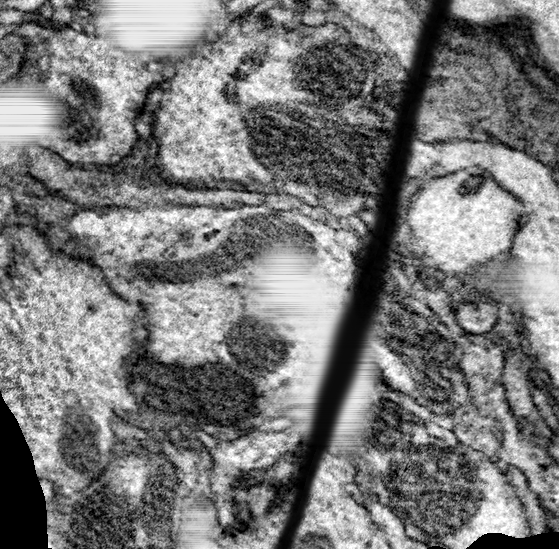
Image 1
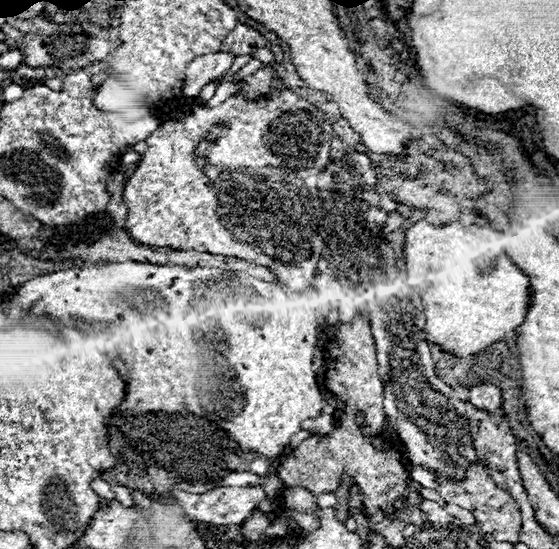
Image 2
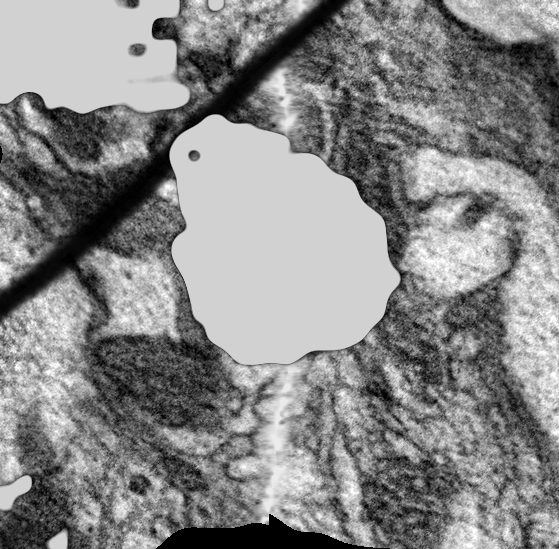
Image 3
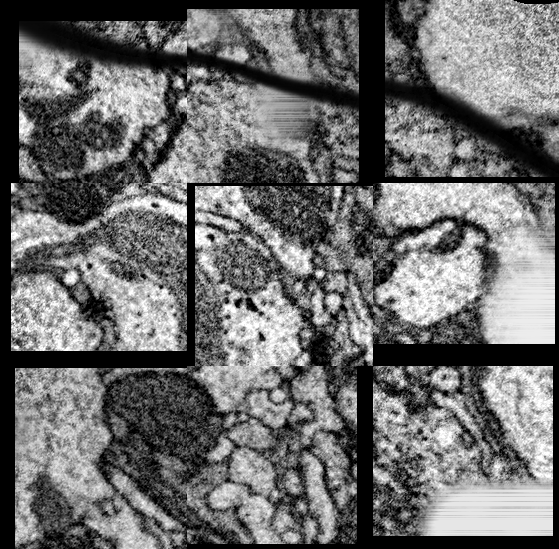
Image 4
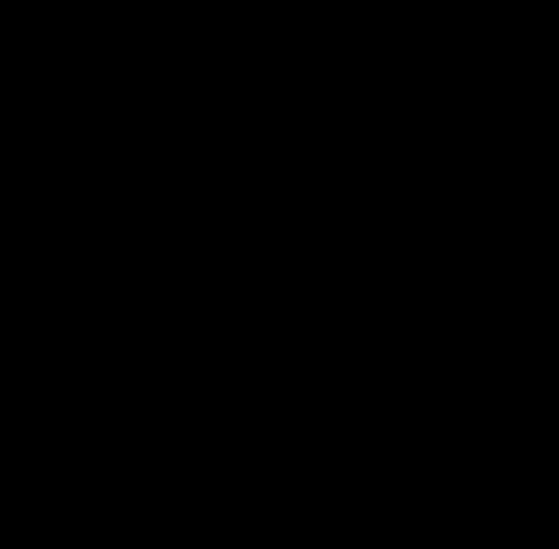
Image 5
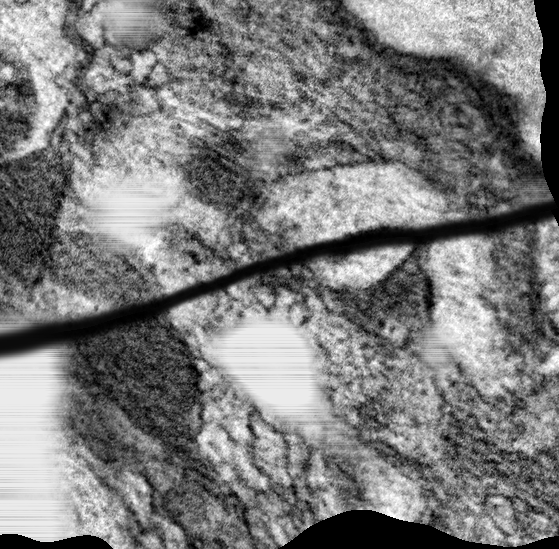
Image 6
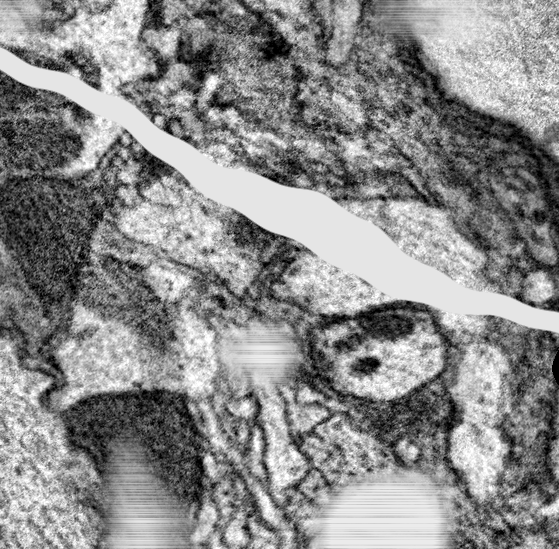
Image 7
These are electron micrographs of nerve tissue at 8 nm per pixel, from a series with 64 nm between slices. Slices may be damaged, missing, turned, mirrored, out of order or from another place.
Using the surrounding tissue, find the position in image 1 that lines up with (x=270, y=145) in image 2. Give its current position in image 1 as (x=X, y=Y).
(x=306, y=82)

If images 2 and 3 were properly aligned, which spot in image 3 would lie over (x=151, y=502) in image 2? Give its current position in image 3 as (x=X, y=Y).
(x=122, y=429)

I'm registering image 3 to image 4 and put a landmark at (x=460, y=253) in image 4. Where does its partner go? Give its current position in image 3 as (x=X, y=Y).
(x=474, y=236)

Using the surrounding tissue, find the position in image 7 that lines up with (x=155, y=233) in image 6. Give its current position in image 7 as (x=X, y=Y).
(x=185, y=271)

